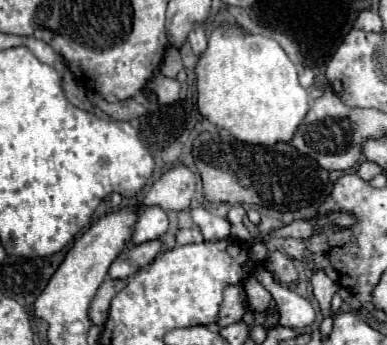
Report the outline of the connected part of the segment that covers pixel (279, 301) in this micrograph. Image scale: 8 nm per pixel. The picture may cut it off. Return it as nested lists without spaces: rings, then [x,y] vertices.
[[[257,266],[255,278],[265,286],[265,290],[271,292],[277,308],[279,308],[279,325],[289,328],[305,328],[311,326],[315,320],[315,310],[309,300],[301,298],[299,294],[291,292],[289,288],[283,288],[277,284],[271,276],[271,272],[265,266]]]

